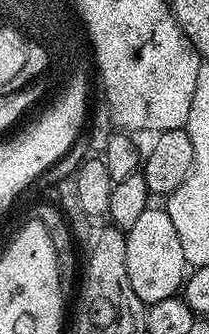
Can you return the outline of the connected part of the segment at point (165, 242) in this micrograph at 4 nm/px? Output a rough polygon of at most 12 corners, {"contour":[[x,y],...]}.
{"contour":[[170,214],[126,230],[126,274],[145,306],[175,296],[189,268]]}

